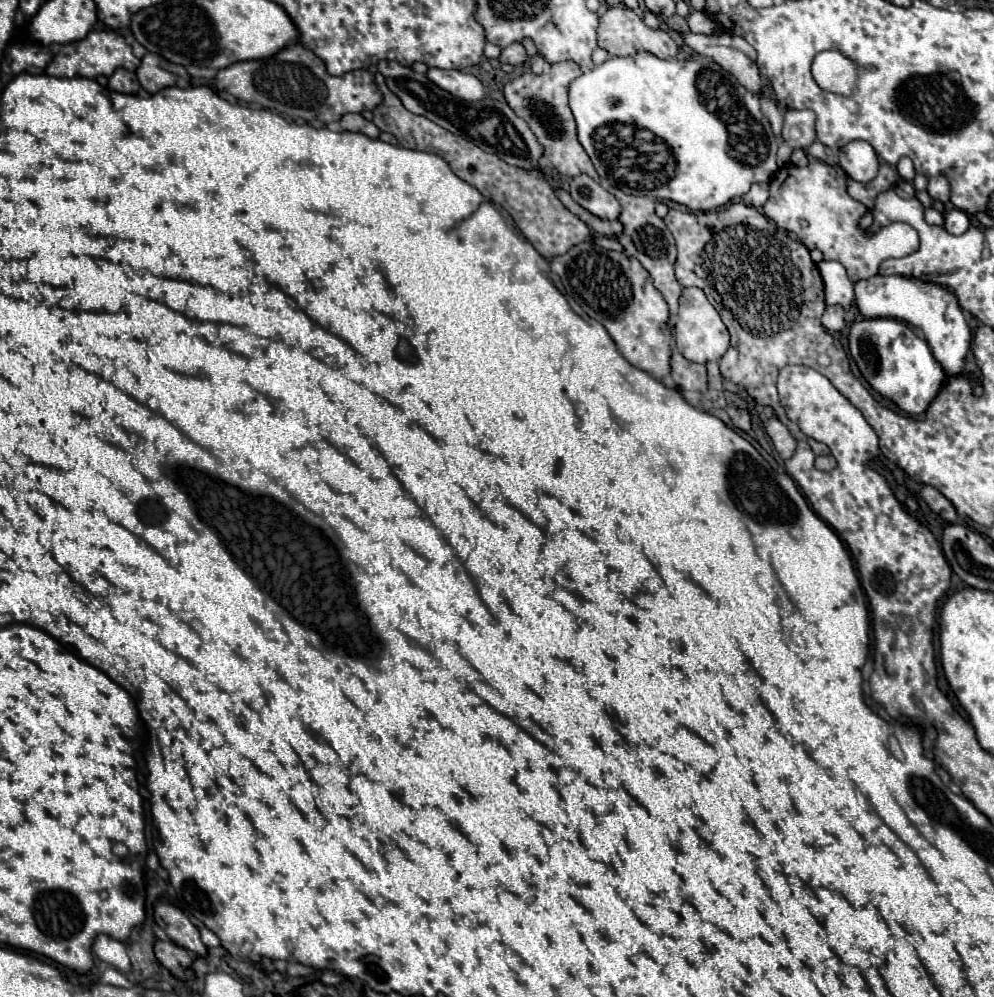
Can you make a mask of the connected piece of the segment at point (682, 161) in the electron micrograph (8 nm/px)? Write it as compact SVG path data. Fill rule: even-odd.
M639 52L635 56L625 56L625 58L609 58L607 62L595 66L591 72L581 74L577 80L571 82L569 86L569 106L573 110L573 116L577 120L577 136L581 146L585 148L585 152L589 154L595 170L601 176L601 182L609 182L611 186L621 188L625 194L633 194L633 196L651 196L655 200L671 200L677 204L687 206L689 210L713 210L719 206L725 206L727 202L731 202L735 196L743 196L745 192L749 192L749 186L753 182L765 184L769 180L773 180L773 176L777 174L779 166L775 162L777 156L777 140L771 132L771 124L767 120L767 116L761 112L761 100L757 94L751 94L749 90L745 90L733 74L725 72L721 66L717 66L715 62L687 62L687 60L659 60L653 54L647 52Z

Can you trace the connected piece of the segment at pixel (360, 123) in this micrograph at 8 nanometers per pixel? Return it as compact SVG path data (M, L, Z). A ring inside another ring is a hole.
M345 114L341 120L339 120L341 128L343 130L349 130L349 132L359 132L359 134L365 134L369 138L377 138L379 136L379 128L365 120L361 114Z

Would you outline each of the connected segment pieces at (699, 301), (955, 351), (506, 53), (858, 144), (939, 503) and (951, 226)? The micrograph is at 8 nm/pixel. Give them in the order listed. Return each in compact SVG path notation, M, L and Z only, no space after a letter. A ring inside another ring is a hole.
M683 288L683 294L679 298L679 314L675 322L675 342L677 342L677 350L687 360L697 364L719 360L729 348L729 332L721 322L719 312L709 304L701 288Z
M873 276L867 280L859 280L855 284L855 302L863 316L867 318L897 318L905 320L913 326L919 326L925 334L927 344L931 346L933 356L943 366L945 374L959 374L965 364L965 356L971 346L971 330L959 306L959 300L953 290L943 284L925 282L921 278L907 276Z
M515 42L515 44L507 46L507 48L503 48L503 50L501 50L501 56L499 56L499 62L501 62L501 64L521 66L525 60L527 60L525 48L523 48L523 44L519 44L519 42Z
M865 140L849 142L839 152L839 164L857 182L873 180L879 170L879 158L877 158L873 146Z
M923 486L921 498L923 498L923 500L927 502L927 506L929 506L933 512L937 512L943 520L947 520L947 522L955 522L955 520L957 520L957 512L955 512L953 504L951 504L941 492L937 492L933 486Z
M949 210L947 214L945 214L945 224L943 224L943 228L947 230L947 232L951 232L951 234L963 234L967 228L969 228L969 216L965 214L965 212L961 212L961 210Z

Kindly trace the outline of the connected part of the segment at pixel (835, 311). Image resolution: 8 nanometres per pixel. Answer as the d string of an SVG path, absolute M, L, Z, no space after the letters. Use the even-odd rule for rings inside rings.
M827 306L825 312L823 312L821 322L829 332L837 332L845 324L845 310L841 306Z

